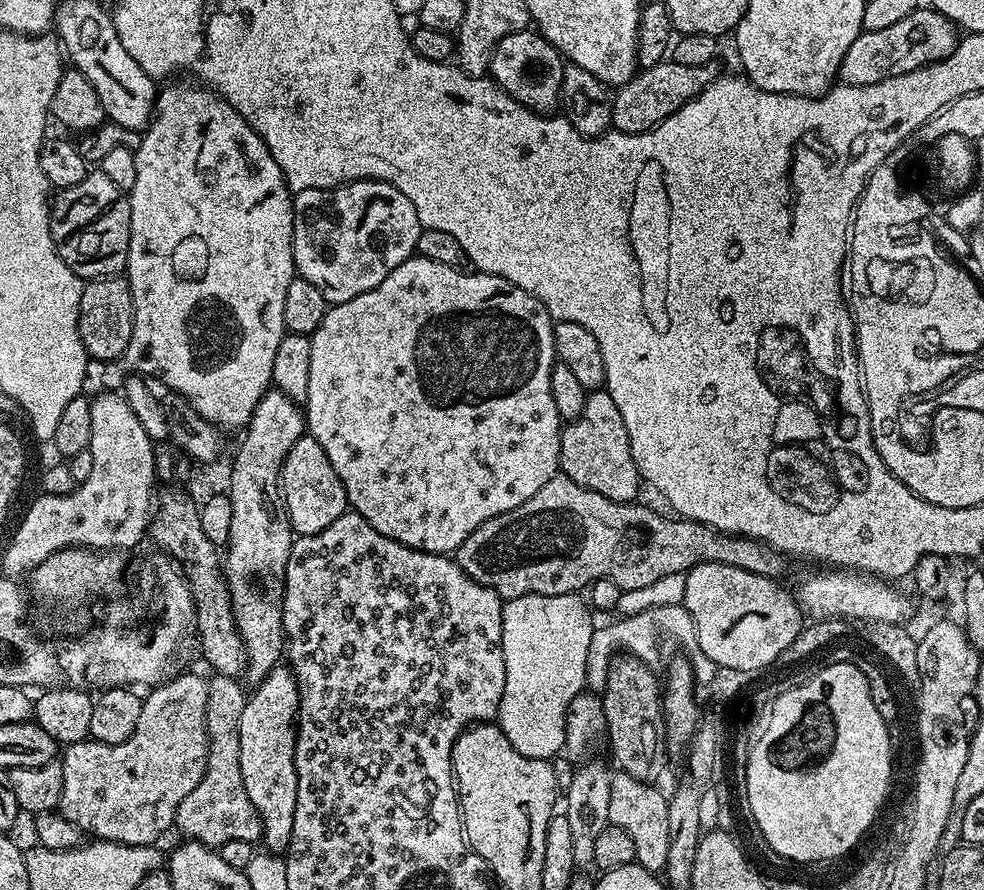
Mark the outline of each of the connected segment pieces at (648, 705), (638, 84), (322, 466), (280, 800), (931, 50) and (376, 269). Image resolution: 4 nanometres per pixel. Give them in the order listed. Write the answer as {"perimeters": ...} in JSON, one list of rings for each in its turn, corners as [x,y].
{"perimeters":[[[[617,654],[608,667],[606,686],[602,693],[604,717],[606,718],[606,741],[612,747],[616,768],[630,774],[630,778],[659,781],[664,767],[668,764],[670,749],[664,734],[664,705],[662,684],[643,664],[645,661],[636,654]]],[[[665,59],[665,64],[652,64],[648,69],[637,71],[630,82],[619,85],[611,97],[612,128],[618,132],[649,132],[658,126],[670,114],[674,114],[686,102],[690,102],[706,86],[710,86],[721,75],[719,63],[713,62],[706,66],[682,66],[675,60]]],[[[311,434],[300,436],[286,454],[285,462],[281,466],[280,484],[289,522],[296,536],[318,534],[326,530],[330,522],[337,520],[342,513],[349,511],[342,478],[334,474],[334,466],[330,466],[330,458],[326,458],[326,450],[318,446],[318,442]]],[[[277,666],[263,681],[251,689],[242,710],[238,734],[242,782],[250,802],[262,822],[262,844],[269,852],[284,854],[294,830],[294,806],[298,794],[298,774],[294,766],[296,745],[296,713],[300,711],[300,695],[291,667]]],[[[921,6],[915,12],[906,14],[906,18],[894,22],[894,26],[873,32],[861,31],[844,59],[842,80],[854,86],[870,86],[874,82],[882,82],[886,78],[894,78],[898,74],[944,60],[957,45],[956,25],[930,6]]],[[[353,180],[339,188],[311,188],[292,197],[292,257],[296,271],[306,282],[322,290],[329,305],[350,302],[366,290],[374,290],[390,270],[416,252],[421,234],[420,219],[406,194],[381,180]]]]}

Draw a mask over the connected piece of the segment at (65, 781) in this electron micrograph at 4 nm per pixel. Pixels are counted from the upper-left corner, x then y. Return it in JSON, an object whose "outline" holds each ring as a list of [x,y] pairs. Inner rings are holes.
{"outline":[[[192,672],[180,675],[173,675],[163,684],[153,687],[149,696],[143,697],[138,726],[134,726],[134,734],[130,734],[126,742],[103,744],[89,738],[63,749],[60,760],[62,798],[58,812],[89,837],[115,844],[155,845],[156,839],[175,825],[176,811],[182,798],[202,782],[202,774],[208,765],[208,731],[204,725],[208,680]]]}

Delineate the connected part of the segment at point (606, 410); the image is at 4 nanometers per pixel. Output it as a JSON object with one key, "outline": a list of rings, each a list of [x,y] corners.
{"outline":[[[592,390],[584,403],[582,414],[567,421],[560,433],[560,472],[578,486],[594,490],[614,502],[633,503],[642,489],[640,471],[630,450],[630,438],[626,434],[626,422],[614,406],[607,390]]]}

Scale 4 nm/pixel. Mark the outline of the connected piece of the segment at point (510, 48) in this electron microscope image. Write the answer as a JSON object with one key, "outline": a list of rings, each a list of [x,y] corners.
{"outline":[[[525,30],[506,34],[506,38],[496,43],[490,76],[503,92],[510,94],[510,98],[523,104],[525,108],[532,112],[548,114],[559,105],[565,63],[560,51],[553,48],[550,41],[540,35],[539,31]]]}

